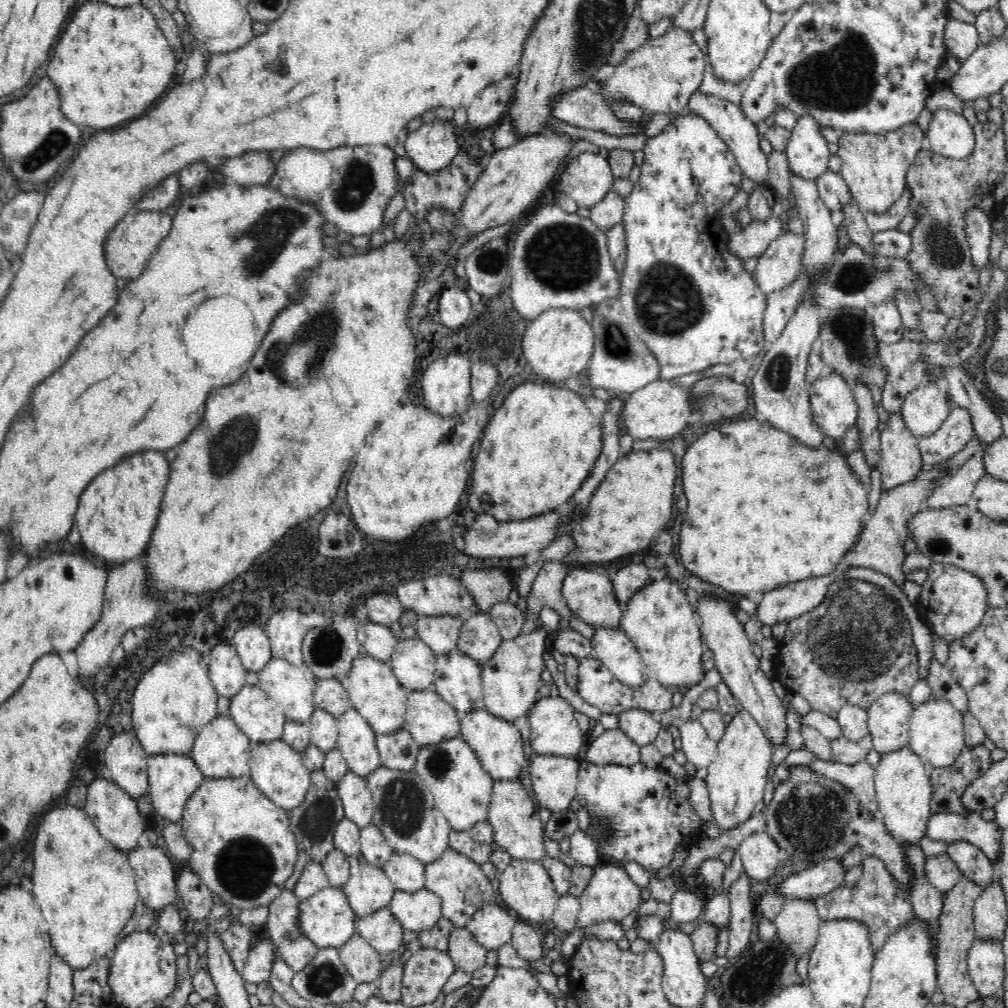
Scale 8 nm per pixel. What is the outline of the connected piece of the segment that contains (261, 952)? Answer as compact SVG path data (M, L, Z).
M265 936L251 948L241 975L246 982L258 984L271 977L273 960L279 955L274 941Z

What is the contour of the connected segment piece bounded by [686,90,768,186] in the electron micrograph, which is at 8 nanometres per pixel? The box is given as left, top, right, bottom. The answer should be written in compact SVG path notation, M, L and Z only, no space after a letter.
M694 90L688 104L686 104L686 111L702 117L707 124L710 124L711 128L714 128L714 132L718 133L718 136L722 138L730 152L736 157L743 174L746 174L750 180L757 182L757 184L767 185L768 159L766 159L767 154L760 149L758 128L742 113L742 109L737 104L725 98L718 98Z

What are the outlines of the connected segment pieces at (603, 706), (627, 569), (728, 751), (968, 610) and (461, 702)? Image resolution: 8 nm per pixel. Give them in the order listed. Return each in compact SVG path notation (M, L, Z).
M595 656L578 662L577 693L602 714L616 714L635 708L633 687L619 681Z
M630 564L620 568L612 578L613 591L617 601L624 606L646 583L652 580L648 569L642 564Z
M746 710L736 712L725 728L724 736L717 743L717 754L707 766L705 783L712 805L712 823L720 833L730 831L746 823L752 816L756 804L762 803L768 768L774 749L761 726Z
M933 562L926 571L928 576L921 584L922 592L920 592L920 598L918 598L915 606L918 608L918 612L929 622L929 626L936 636L943 638L949 646L949 642L953 643L953 640L965 637L981 623L986 610L989 608L988 589L980 577L954 565Z
M460 649L451 650L447 655L435 655L435 674L433 689L456 709L459 718L485 708L481 666Z

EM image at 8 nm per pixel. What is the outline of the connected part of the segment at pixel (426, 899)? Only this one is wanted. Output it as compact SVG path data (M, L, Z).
M426 889L416 893L395 890L389 909L400 921L402 928L412 932L420 932L436 926L442 917L442 901L438 895Z

